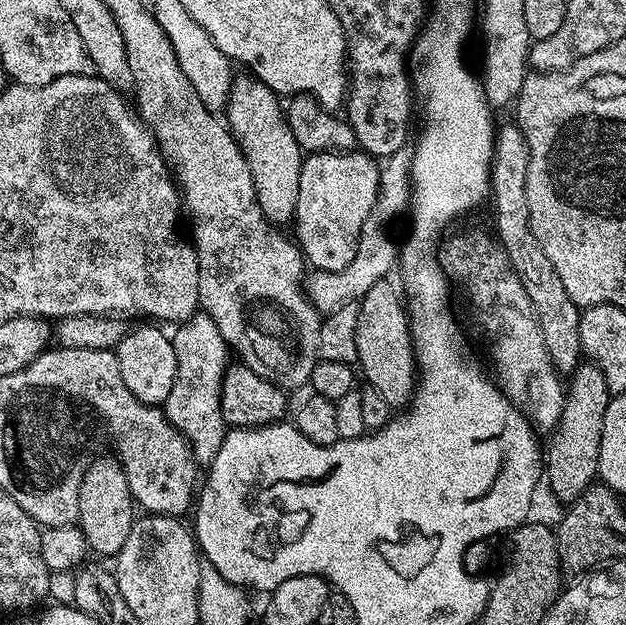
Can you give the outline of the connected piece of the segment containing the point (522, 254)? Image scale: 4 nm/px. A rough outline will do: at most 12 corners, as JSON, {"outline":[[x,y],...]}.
{"outline":[[499,125],[494,235],[561,377],[582,363],[578,307],[530,230],[526,138]]}

